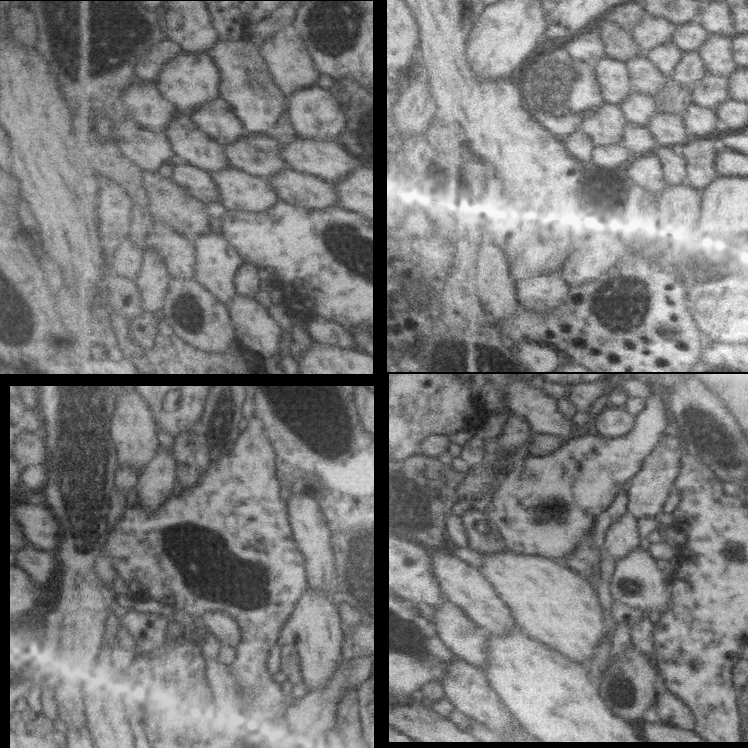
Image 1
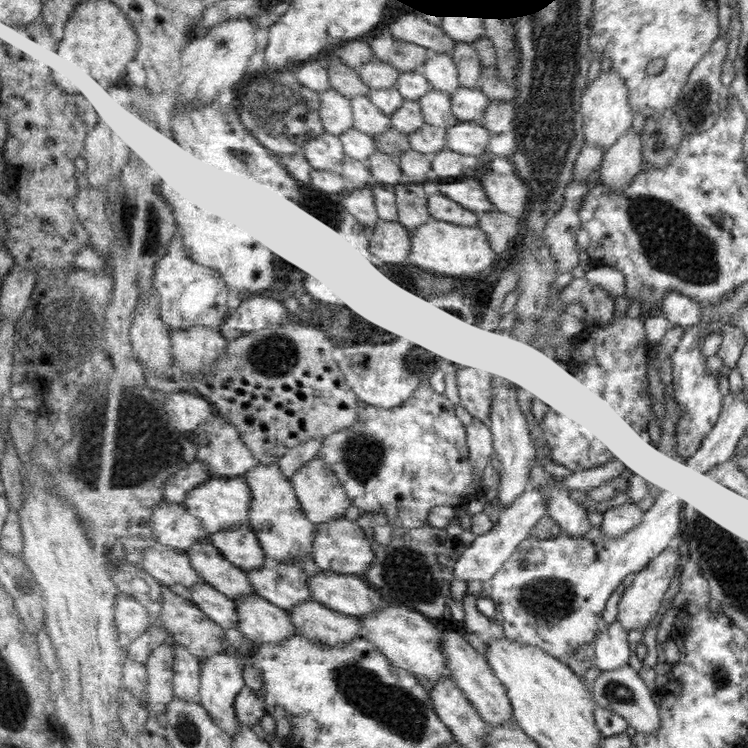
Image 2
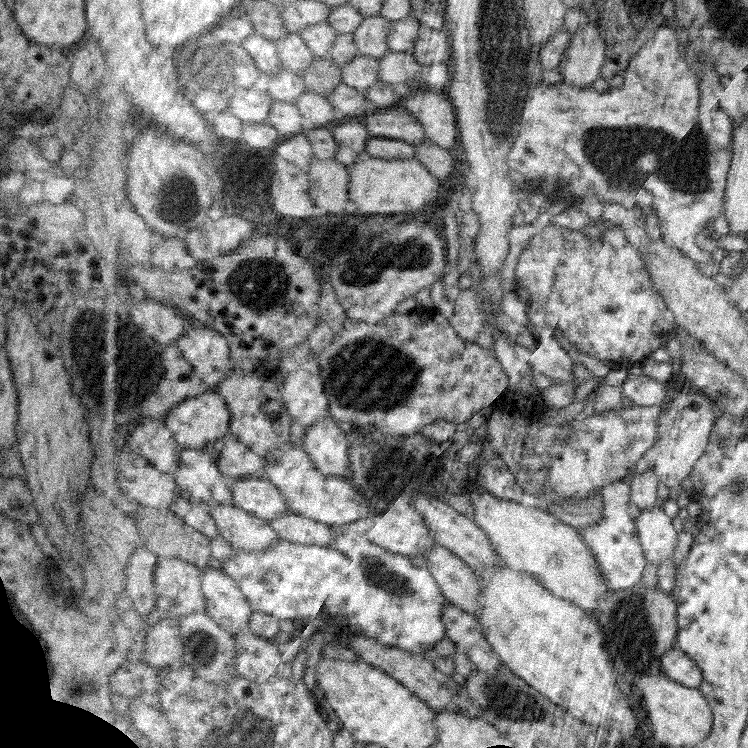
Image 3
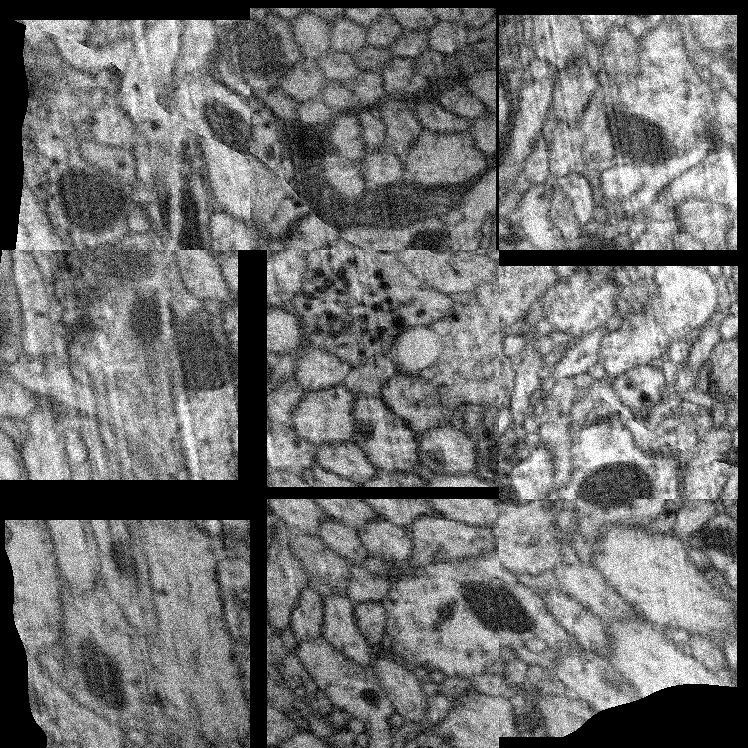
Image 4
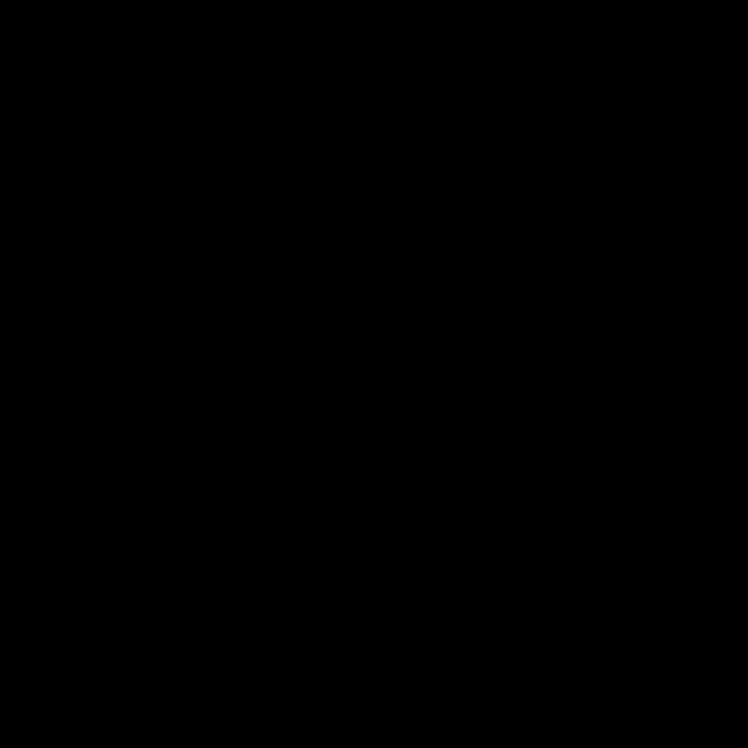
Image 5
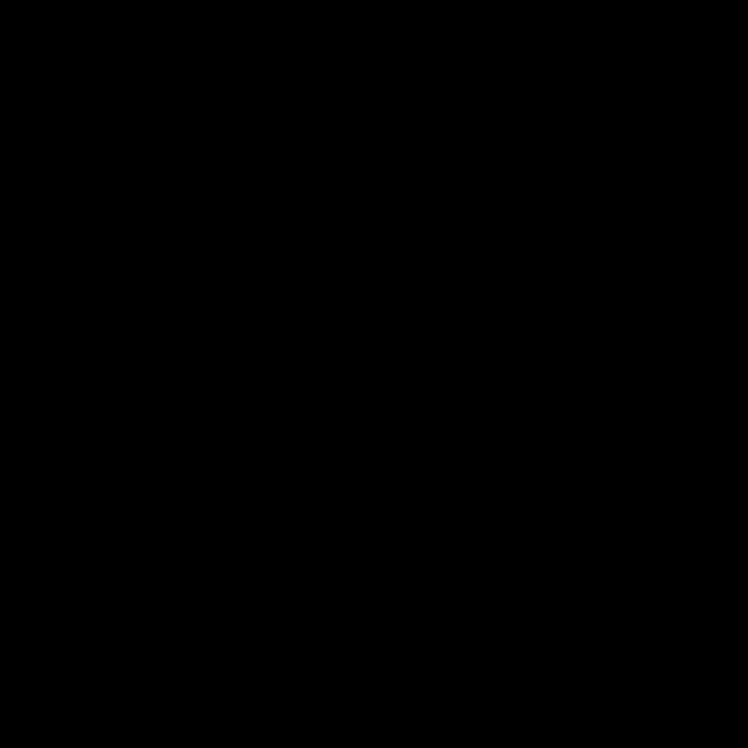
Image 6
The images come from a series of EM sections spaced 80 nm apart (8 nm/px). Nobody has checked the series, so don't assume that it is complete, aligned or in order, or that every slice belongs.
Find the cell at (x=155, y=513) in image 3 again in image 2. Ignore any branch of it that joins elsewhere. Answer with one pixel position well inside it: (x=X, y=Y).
(x=194, y=631)

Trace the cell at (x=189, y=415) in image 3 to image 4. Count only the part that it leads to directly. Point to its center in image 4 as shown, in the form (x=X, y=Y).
(x=327, y=418)

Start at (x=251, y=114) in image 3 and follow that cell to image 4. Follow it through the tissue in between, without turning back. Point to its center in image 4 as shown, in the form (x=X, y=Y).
(x=305, y=83)

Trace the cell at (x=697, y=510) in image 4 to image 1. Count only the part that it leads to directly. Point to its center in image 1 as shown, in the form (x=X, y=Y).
(x=622, y=540)

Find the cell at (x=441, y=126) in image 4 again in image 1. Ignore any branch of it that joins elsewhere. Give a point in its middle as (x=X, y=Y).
(x=731, y=163)

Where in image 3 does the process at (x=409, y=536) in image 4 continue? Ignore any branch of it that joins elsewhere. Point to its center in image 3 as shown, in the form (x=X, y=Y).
(x=242, y=529)

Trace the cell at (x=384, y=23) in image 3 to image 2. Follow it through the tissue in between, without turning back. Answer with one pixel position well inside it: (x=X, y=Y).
(x=436, y=108)

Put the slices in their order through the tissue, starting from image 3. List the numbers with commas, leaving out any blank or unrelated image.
3, 1, 2, 4

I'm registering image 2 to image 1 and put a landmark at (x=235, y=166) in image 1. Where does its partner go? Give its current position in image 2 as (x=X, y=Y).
(x=248, y=586)

